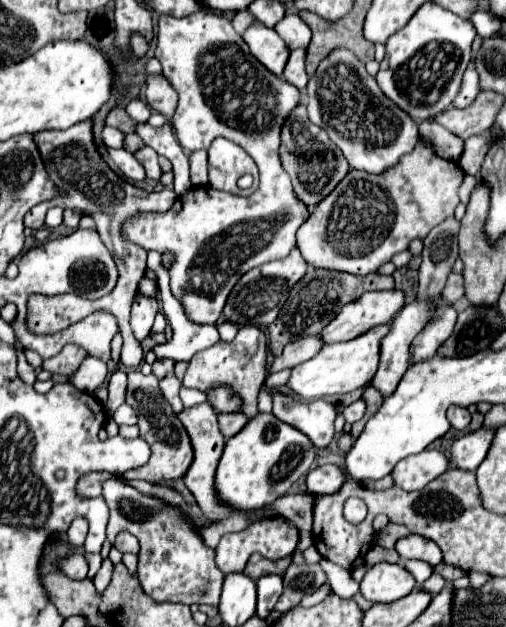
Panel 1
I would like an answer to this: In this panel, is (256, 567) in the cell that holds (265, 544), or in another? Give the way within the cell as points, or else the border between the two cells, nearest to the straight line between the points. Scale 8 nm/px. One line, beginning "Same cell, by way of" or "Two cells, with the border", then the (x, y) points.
Two cells, with the border (244, 571), (250, 556), (253, 556), (255, 553), (260, 553), (270, 560), (279, 560), (284, 556), (293, 554)

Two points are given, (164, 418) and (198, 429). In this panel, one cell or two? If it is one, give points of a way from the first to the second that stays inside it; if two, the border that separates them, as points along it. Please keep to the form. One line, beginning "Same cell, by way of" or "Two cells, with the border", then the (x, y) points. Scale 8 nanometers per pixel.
Two cells, with the border (178, 415), (180, 422), (182, 422), (190, 435), (194, 449), (193, 464), (186, 472), (182, 481)

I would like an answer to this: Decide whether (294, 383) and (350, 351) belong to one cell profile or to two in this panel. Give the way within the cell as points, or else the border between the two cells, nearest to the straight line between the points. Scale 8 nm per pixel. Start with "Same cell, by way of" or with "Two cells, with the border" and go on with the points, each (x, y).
Same cell, by way of (328, 375)

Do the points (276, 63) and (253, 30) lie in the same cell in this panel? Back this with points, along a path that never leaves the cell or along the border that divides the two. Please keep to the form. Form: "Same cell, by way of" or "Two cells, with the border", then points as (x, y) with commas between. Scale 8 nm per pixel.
Same cell, by way of (260, 50)

